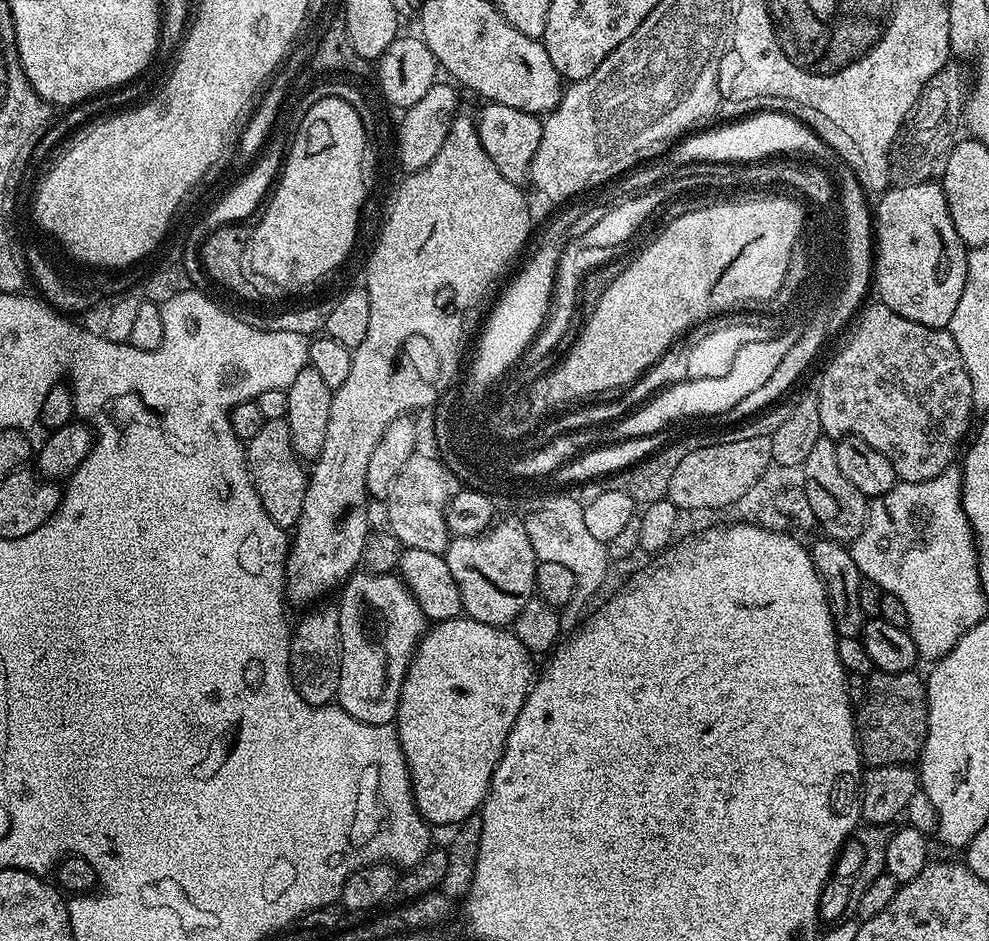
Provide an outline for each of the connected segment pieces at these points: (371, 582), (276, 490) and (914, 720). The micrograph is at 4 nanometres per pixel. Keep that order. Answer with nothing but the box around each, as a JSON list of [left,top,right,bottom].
[[335,570,426,724],[246,419,308,529],[854,672,928,766]]

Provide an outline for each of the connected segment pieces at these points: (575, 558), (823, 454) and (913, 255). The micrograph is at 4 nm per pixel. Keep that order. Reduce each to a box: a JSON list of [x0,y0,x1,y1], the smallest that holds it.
[[522,496,610,633],[802,434,869,542],[874,180,969,328]]

